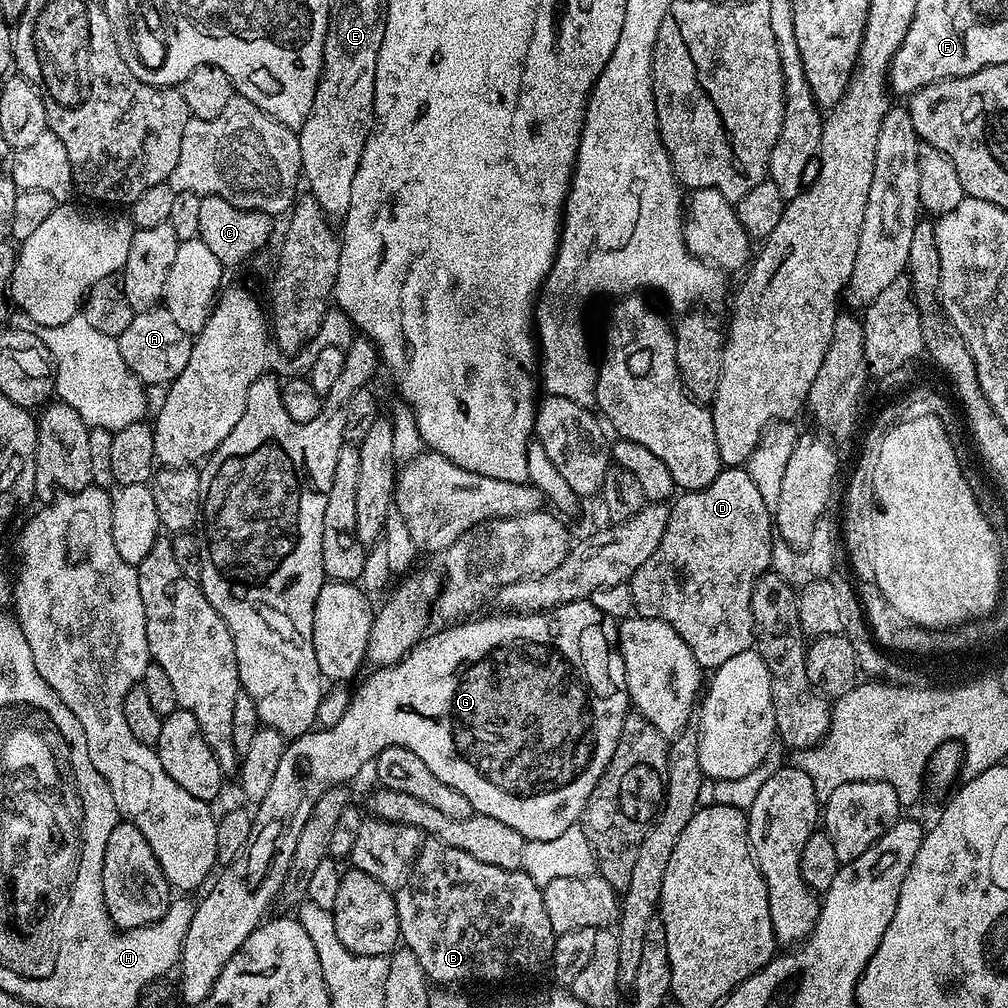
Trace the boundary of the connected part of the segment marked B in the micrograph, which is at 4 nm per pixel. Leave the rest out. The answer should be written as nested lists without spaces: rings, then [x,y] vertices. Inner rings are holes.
[[[425,839],[420,845],[420,852],[416,855],[416,861],[412,863],[408,879],[395,889],[396,909],[398,910],[398,922],[400,923],[400,940],[422,962],[422,970],[425,977],[436,986],[464,986],[471,980],[500,980],[508,972],[511,964],[516,964],[520,972],[532,972],[549,963],[552,959],[554,942],[558,933],[550,926],[550,917],[546,914],[546,904],[541,885],[534,882],[522,870],[502,870],[498,866],[490,866],[486,862],[478,862],[478,858],[470,858],[466,850],[458,850],[454,846],[446,846],[440,840]]]

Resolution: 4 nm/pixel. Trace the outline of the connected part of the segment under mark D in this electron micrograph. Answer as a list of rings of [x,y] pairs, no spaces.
[[[725,467],[718,478],[710,482],[710,486],[675,497],[668,509],[666,534],[662,534],[658,550],[654,550],[654,554],[650,554],[650,558],[646,558],[646,562],[642,562],[642,566],[638,566],[632,575],[630,583],[634,594],[635,615],[654,618],[674,626],[682,642],[690,646],[690,654],[694,654],[701,669],[720,668],[722,662],[730,662],[730,658],[753,647],[756,631],[752,591],[757,578],[769,571],[773,543],[774,516],[766,502],[762,502],[762,494],[758,491],[758,486],[754,486],[754,478],[750,478],[747,467]]]

